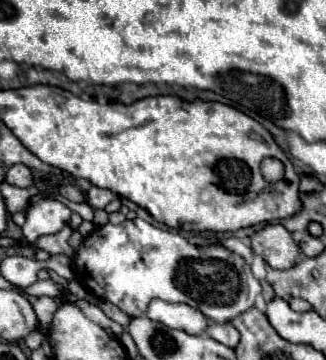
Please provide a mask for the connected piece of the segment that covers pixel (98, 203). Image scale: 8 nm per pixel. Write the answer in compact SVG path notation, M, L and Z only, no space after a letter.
M90 187L90 191L88 191L88 203L94 209L104 209L112 199L116 199L116 195L112 191L108 191L108 189Z

